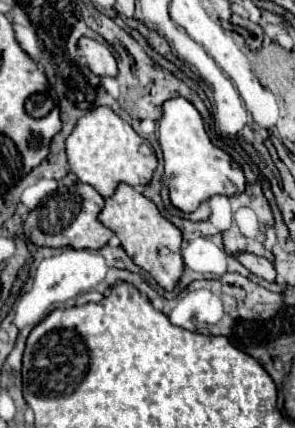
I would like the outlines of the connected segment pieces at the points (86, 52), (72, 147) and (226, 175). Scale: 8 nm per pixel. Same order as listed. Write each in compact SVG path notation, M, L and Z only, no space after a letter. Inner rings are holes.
M81 38L79 48L81 48L83 56L87 58L87 66L91 68L93 74L117 76L117 62L107 46L103 46L101 42L91 40L91 38Z
M101 106L93 112L87 112L77 120L73 132L65 140L65 152L69 170L85 184L93 186L103 198L111 196L117 184L125 182L133 188L149 184L155 168L157 156L153 146L143 140L127 122L123 122L111 108Z
M173 98L163 104L163 116L159 122L159 146L165 160L165 182L169 200L175 208L189 214L197 206L215 194L233 196L245 190L245 176L237 162L209 140L203 118L193 104L185 98Z

